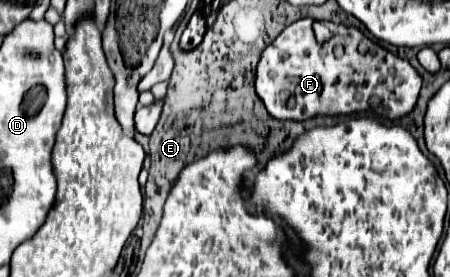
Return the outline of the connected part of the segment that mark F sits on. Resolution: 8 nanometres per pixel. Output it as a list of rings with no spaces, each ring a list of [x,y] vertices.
[[[302,18],[286,26],[258,60],[254,88],[272,118],[308,120],[316,114],[374,112],[396,120],[416,106],[422,78],[408,60],[372,42],[358,28],[332,22],[328,22],[328,28],[336,36],[326,44],[318,44],[312,22],[312,18]]]

